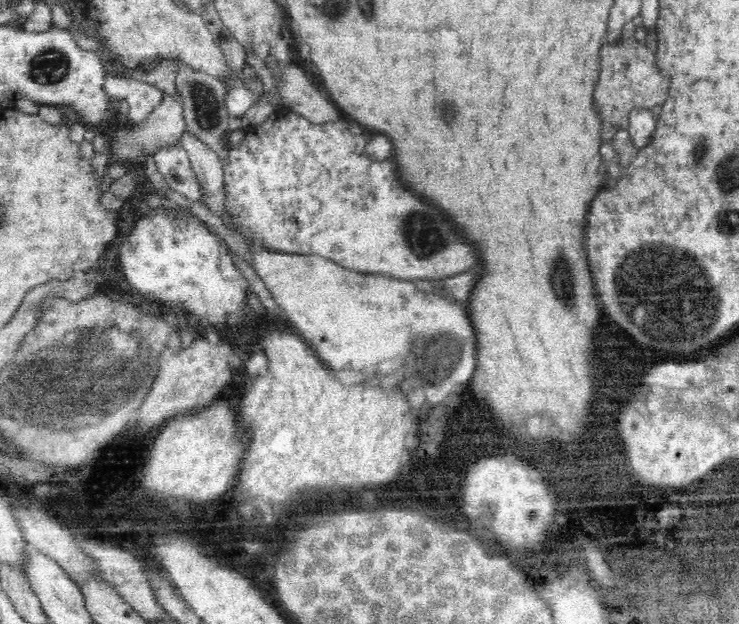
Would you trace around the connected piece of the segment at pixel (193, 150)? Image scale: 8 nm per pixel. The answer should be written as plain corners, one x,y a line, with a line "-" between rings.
187,130
180,134
177,144
186,151
190,164
200,179
201,187
207,194
207,206
216,214
221,215
226,223
232,225
229,214
222,203
224,191
222,191
221,158
197,136

